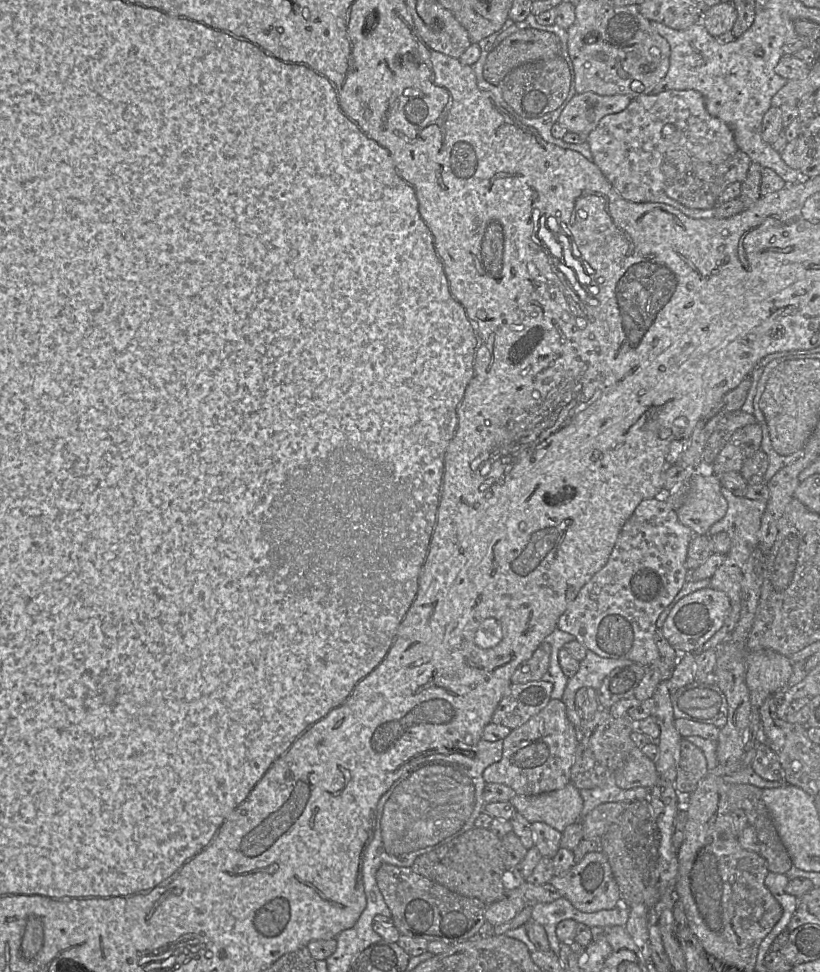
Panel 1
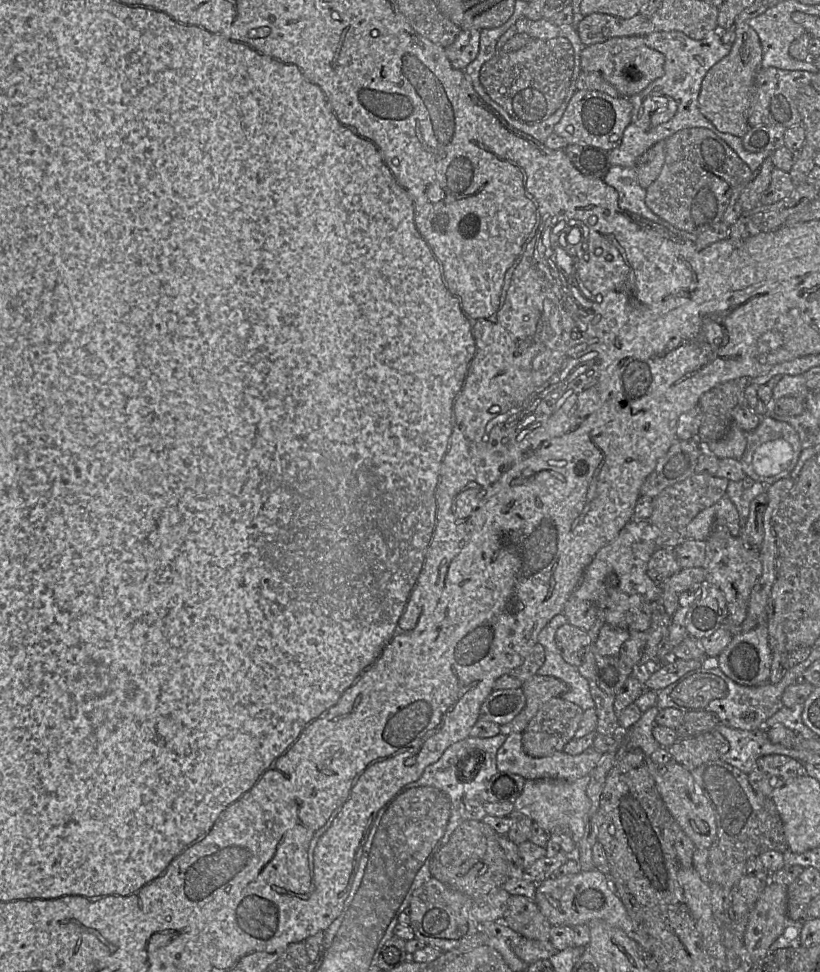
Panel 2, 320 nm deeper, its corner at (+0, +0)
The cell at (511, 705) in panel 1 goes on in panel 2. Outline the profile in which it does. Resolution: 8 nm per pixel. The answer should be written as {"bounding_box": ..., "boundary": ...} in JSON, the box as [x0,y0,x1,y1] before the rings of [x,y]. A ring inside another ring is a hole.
{"bounding_box":[479,688,525,725],"boundary":[[[522,688],[493,690],[481,705],[479,719],[504,725],[511,722],[525,705]]]}

